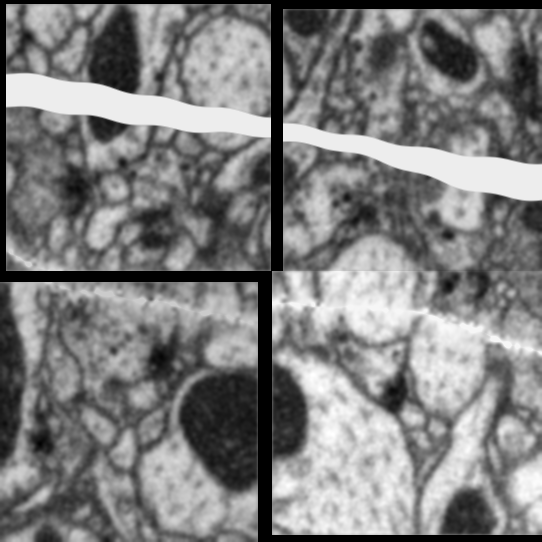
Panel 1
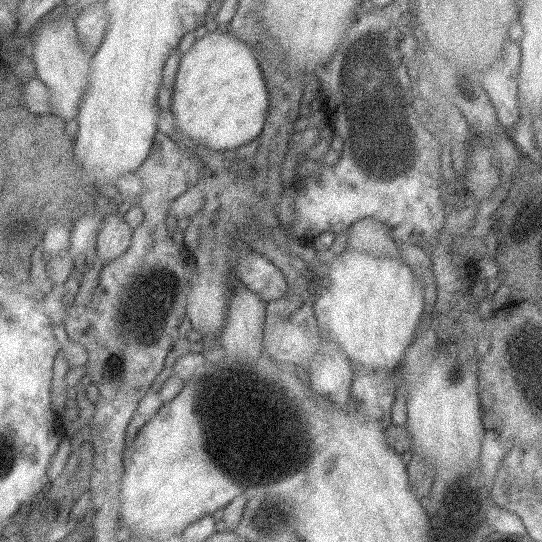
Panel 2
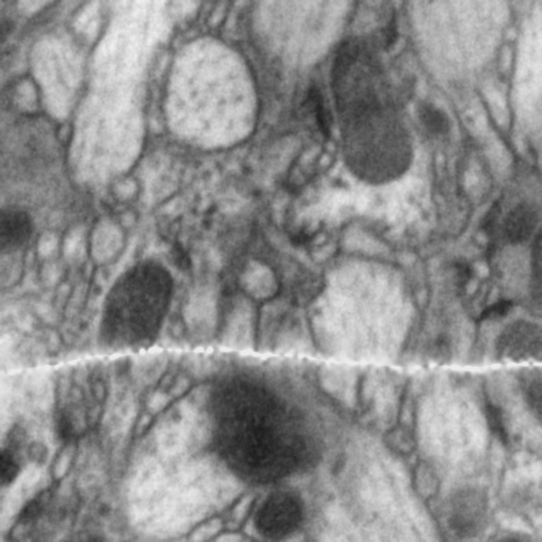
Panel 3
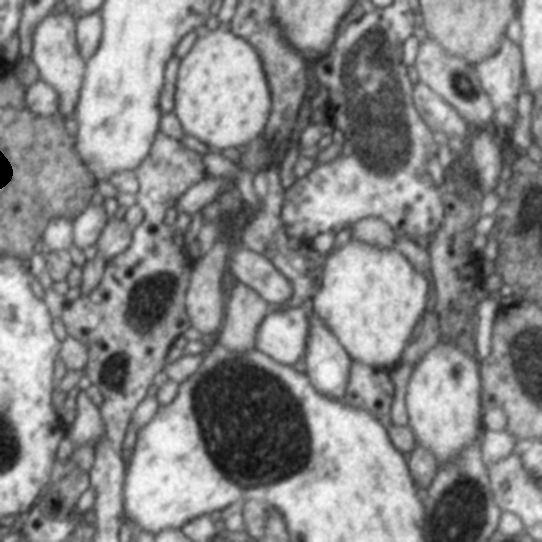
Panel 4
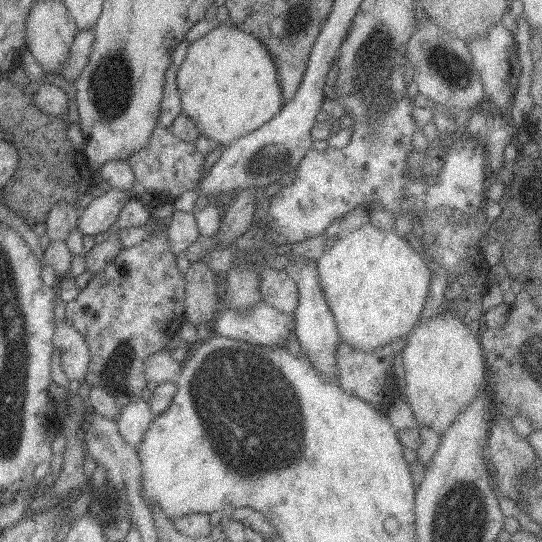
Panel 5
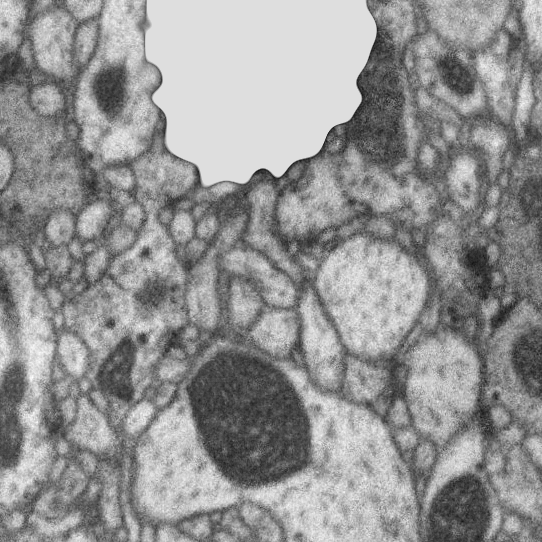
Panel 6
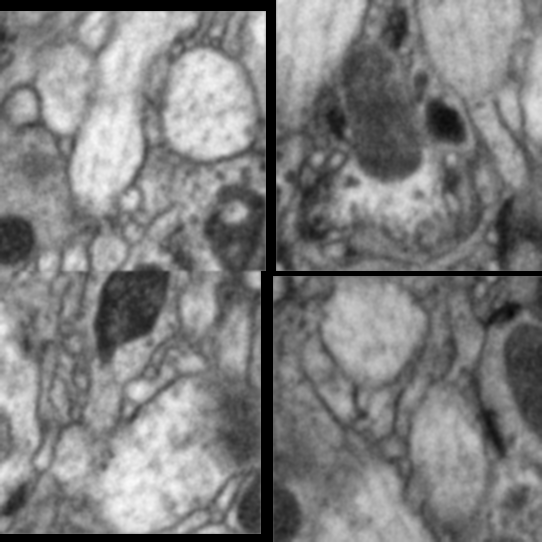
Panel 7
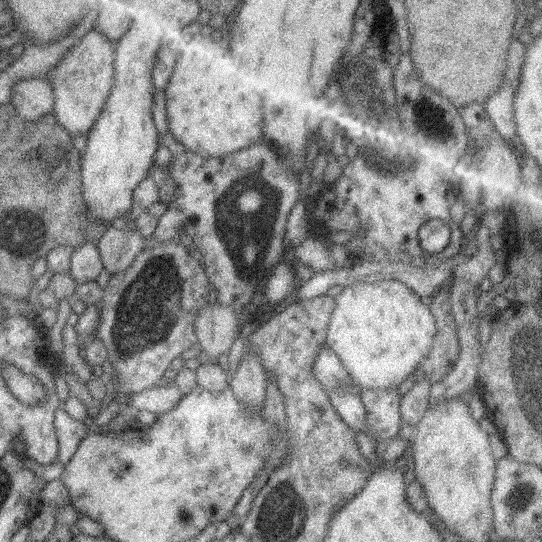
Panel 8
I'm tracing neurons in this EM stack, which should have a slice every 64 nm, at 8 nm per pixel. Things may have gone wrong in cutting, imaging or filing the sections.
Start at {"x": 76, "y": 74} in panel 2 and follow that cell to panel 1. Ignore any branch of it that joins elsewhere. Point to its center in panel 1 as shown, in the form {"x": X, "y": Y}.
{"x": 48, "y": 18}

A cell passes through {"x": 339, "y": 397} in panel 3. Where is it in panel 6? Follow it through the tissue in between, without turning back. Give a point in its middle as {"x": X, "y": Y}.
{"x": 323, "y": 351}

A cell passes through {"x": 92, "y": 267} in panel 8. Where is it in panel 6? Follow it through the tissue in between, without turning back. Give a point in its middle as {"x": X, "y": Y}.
{"x": 90, "y": 224}

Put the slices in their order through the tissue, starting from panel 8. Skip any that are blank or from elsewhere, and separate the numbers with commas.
8, 7, 3, 2, 4, 6, 5, 1

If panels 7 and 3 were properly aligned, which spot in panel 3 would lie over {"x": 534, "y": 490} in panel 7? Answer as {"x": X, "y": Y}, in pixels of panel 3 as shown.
{"x": 539, "y": 485}

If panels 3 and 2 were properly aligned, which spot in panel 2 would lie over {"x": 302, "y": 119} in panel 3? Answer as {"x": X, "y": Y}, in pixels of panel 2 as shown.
{"x": 309, "y": 118}

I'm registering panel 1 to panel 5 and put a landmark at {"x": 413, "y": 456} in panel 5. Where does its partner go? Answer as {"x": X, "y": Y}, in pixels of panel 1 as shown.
{"x": 420, "y": 452}

